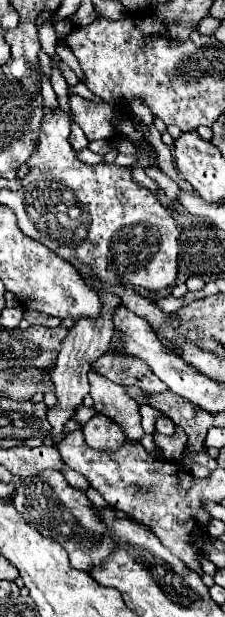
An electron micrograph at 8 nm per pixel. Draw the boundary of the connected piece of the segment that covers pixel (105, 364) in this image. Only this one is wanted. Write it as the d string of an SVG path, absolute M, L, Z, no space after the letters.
M102 355L100 359L96 359L92 363L92 371L104 375L106 379L110 379L116 385L128 387L128 385L136 385L146 393L162 393L168 387L150 371L150 367L146 367L146 363L142 363L142 359L132 357L130 359L110 359L110 355Z

